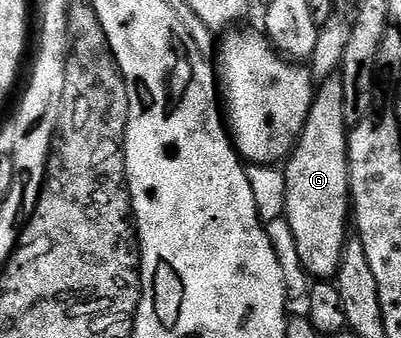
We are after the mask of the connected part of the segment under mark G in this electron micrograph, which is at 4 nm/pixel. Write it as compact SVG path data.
M332 73L321 87L319 84L315 88L306 125L283 168L286 177L286 205L283 216L288 219L290 229L293 230L301 265L316 281L328 281L335 276L344 256L345 242L350 235L350 125L344 119L345 113L344 81L339 74Z

